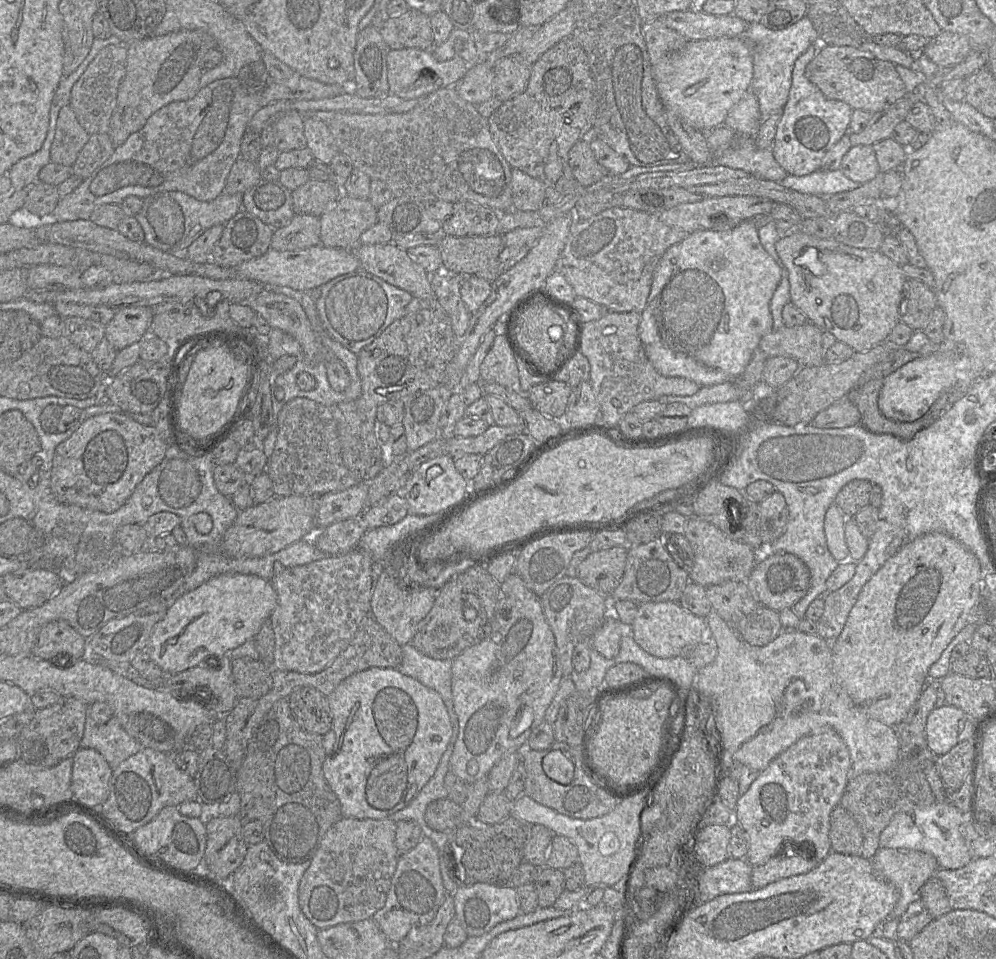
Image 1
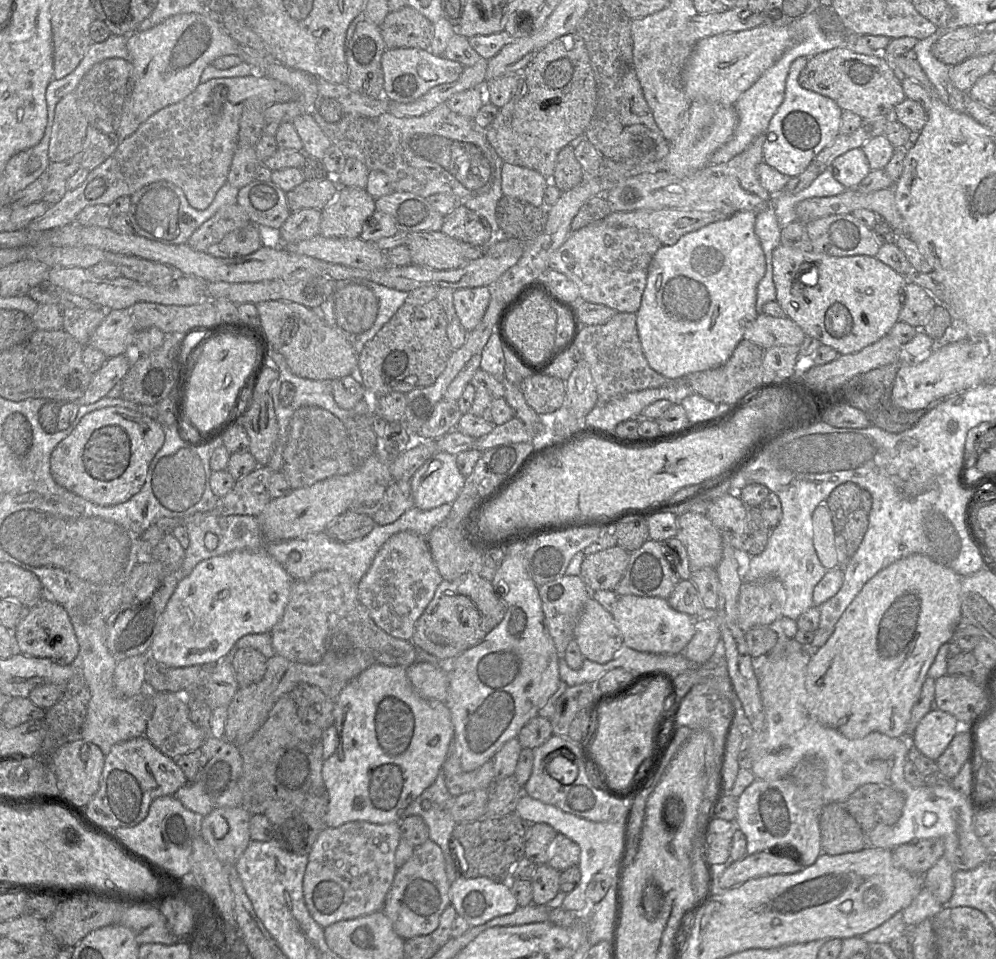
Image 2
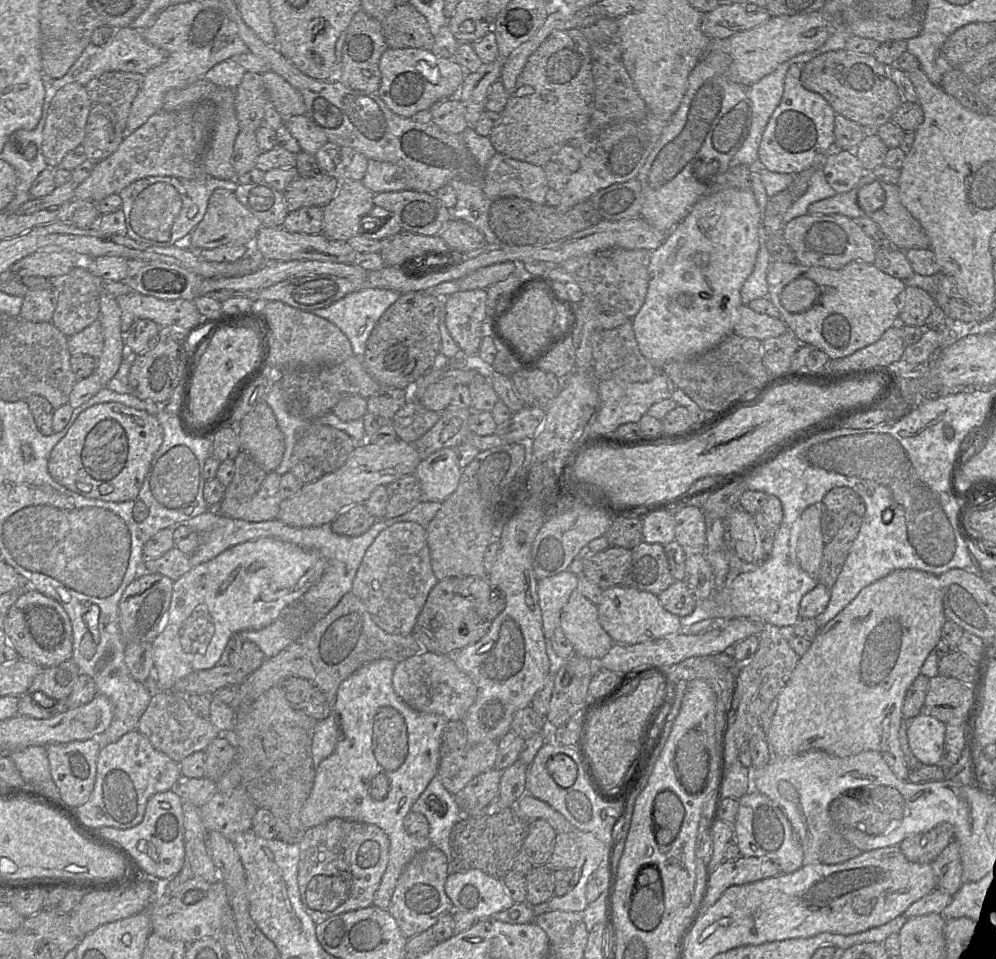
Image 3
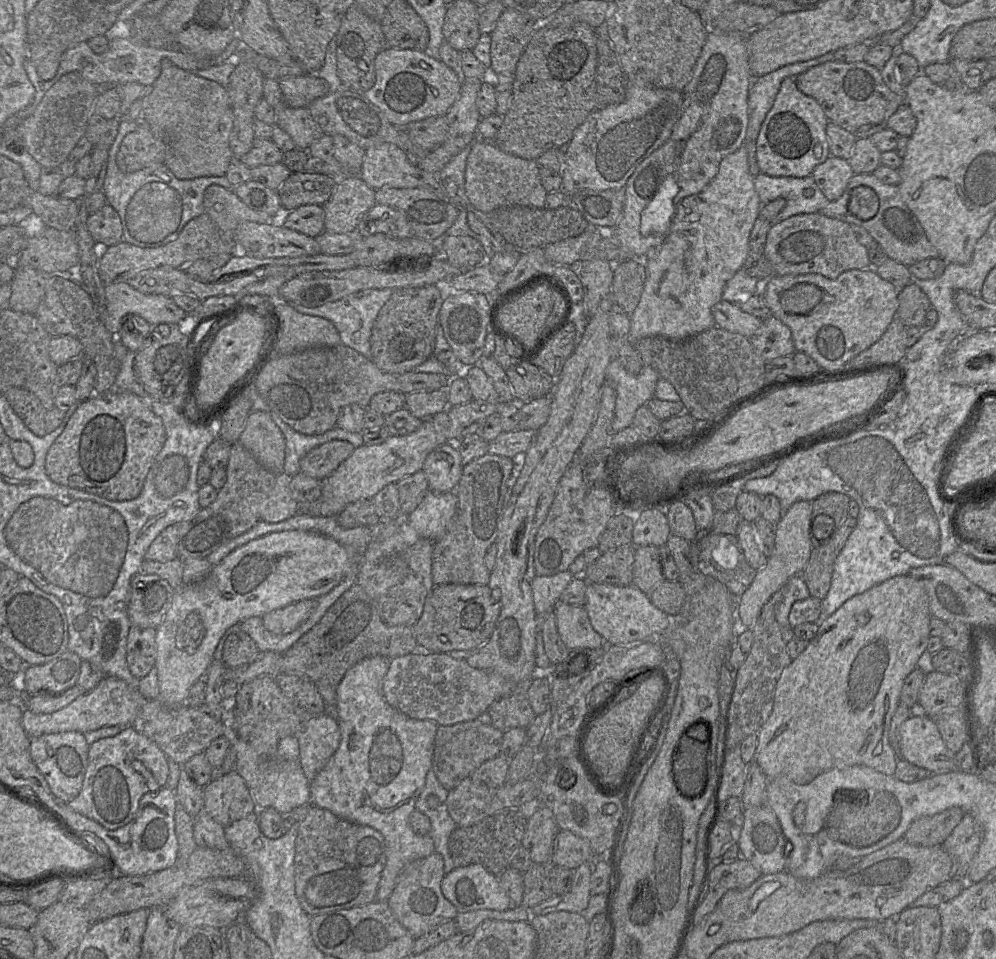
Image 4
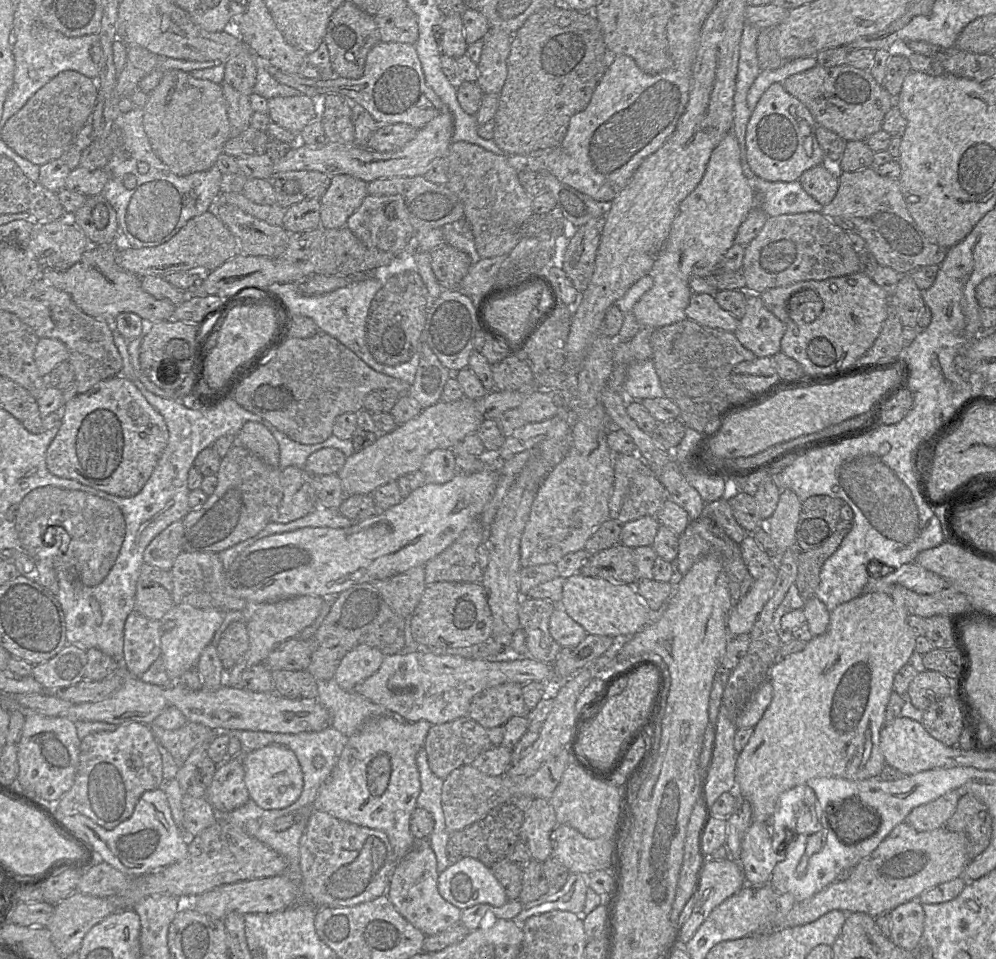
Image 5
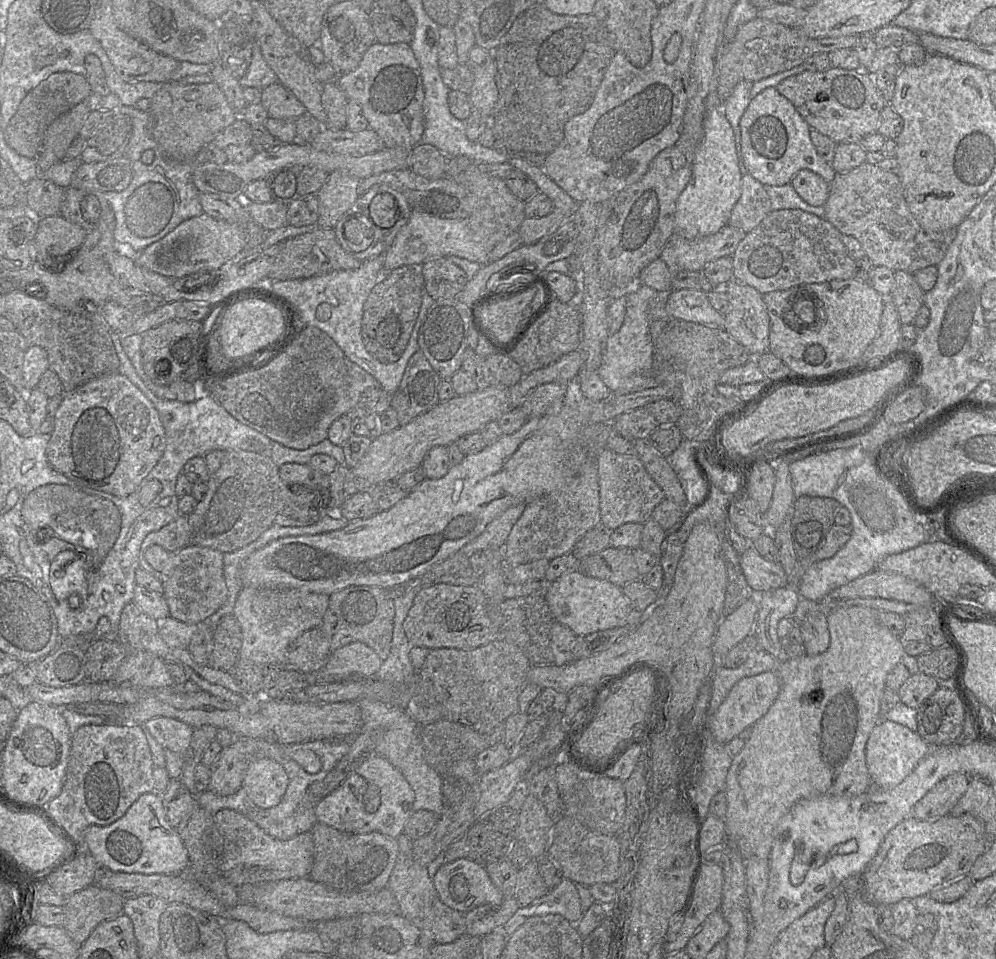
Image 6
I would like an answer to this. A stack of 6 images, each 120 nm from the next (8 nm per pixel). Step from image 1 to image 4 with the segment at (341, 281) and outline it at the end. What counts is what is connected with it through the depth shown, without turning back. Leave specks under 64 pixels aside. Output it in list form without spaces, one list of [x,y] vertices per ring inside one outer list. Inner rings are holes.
[[[391,288],[367,290],[315,308],[304,307],[296,303],[289,304],[302,314],[319,316],[331,321],[339,332],[342,344],[371,360],[372,327],[379,311],[391,297],[393,291]]]

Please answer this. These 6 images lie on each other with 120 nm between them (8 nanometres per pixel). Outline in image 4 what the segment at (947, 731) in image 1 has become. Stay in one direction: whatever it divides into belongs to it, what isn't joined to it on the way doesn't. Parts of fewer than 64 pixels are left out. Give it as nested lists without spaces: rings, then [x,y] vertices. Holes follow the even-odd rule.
[[[911,716],[899,730],[903,759],[931,773],[956,769],[955,754],[946,746],[933,718]]]

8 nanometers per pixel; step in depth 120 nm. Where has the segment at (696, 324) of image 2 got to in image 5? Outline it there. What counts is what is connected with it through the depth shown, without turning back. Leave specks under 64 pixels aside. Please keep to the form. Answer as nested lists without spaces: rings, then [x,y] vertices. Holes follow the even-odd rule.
[[[730,131],[712,151],[700,183],[679,205],[664,249],[650,272],[654,284],[633,308],[641,327],[657,329],[687,319],[685,310],[693,294],[690,279],[719,269],[722,257],[735,244],[740,224],[754,207],[755,190],[744,176],[739,144]]]

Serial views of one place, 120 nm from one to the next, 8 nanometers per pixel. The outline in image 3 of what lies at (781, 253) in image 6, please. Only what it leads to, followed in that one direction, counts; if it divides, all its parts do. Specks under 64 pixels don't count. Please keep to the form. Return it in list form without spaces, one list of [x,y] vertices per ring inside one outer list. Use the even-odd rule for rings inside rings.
[[[806,214],[782,227],[783,237],[793,250],[795,261],[804,266],[841,269],[852,261],[874,263],[876,251],[872,237],[857,222],[840,214]]]

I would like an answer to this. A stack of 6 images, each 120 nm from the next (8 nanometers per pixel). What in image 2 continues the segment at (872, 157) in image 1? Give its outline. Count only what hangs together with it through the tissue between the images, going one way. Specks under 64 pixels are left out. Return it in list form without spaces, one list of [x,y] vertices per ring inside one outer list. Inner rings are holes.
[[[854,148],[834,159],[826,168],[846,189],[857,187],[871,171],[861,148]]]

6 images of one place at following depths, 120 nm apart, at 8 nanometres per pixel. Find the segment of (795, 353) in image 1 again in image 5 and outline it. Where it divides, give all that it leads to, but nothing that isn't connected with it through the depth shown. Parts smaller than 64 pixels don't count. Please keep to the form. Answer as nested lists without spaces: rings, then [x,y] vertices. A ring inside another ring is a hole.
[[[693,293],[685,310],[687,319],[710,328],[733,332],[739,326],[739,319],[722,309],[714,296]]]

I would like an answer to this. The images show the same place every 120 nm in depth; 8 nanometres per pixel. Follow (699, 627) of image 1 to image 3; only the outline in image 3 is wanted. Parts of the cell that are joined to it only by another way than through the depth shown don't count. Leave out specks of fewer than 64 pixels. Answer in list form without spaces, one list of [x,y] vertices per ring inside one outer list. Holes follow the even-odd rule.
[[[617,585],[604,589],[597,608],[600,624],[617,644],[649,642],[673,636],[682,630],[680,617],[665,610],[658,596],[632,587]]]

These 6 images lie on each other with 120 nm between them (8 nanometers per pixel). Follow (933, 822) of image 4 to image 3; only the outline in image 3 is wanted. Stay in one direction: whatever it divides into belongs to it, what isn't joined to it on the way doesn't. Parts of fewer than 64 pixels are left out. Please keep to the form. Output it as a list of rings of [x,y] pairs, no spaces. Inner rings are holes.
[[[942,822],[929,831],[909,835],[899,847],[911,862],[932,863],[953,839],[954,827]]]

